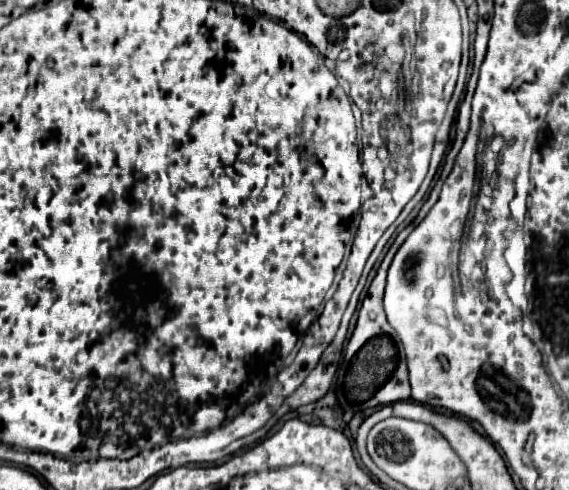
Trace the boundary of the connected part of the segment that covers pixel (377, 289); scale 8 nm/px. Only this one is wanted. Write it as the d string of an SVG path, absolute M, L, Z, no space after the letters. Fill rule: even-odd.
M382 264L368 288L366 298L362 300L360 312L358 312L358 322L352 332L352 338L346 346L346 360L354 358L354 354L360 350L360 346L370 340L372 336L384 334L384 324L388 324L384 306L382 306L382 294L384 294L384 284L386 284L386 264Z

